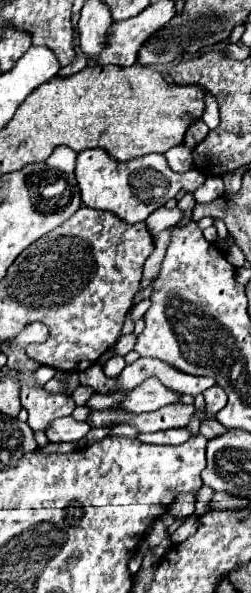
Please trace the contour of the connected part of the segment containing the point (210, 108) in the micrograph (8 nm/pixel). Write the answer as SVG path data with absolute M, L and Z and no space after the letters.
M211 94L205 96L205 112L203 112L203 122L213 130L219 126L219 108L217 102L213 100Z

